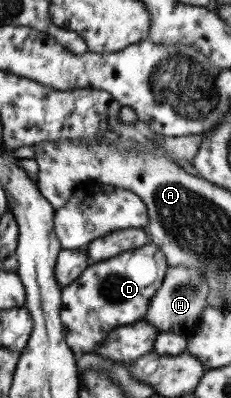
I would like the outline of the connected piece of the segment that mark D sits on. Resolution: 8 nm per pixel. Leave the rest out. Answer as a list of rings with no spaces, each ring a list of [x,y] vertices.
[[[149,243],[86,267],[75,281],[62,288],[60,317],[69,347],[78,356],[93,353],[109,332],[144,319],[149,300],[163,283],[168,266],[163,251]]]

